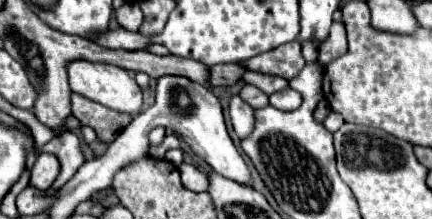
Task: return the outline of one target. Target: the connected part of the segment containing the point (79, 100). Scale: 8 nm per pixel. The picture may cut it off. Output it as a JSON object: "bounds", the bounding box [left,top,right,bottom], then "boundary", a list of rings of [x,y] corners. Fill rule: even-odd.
{"bounds":[72,93,132,143],"boundary":[[[72,93],[72,115],[80,121],[80,125],[92,127],[102,143],[112,143],[132,121],[132,115],[106,109],[78,93]]]}

